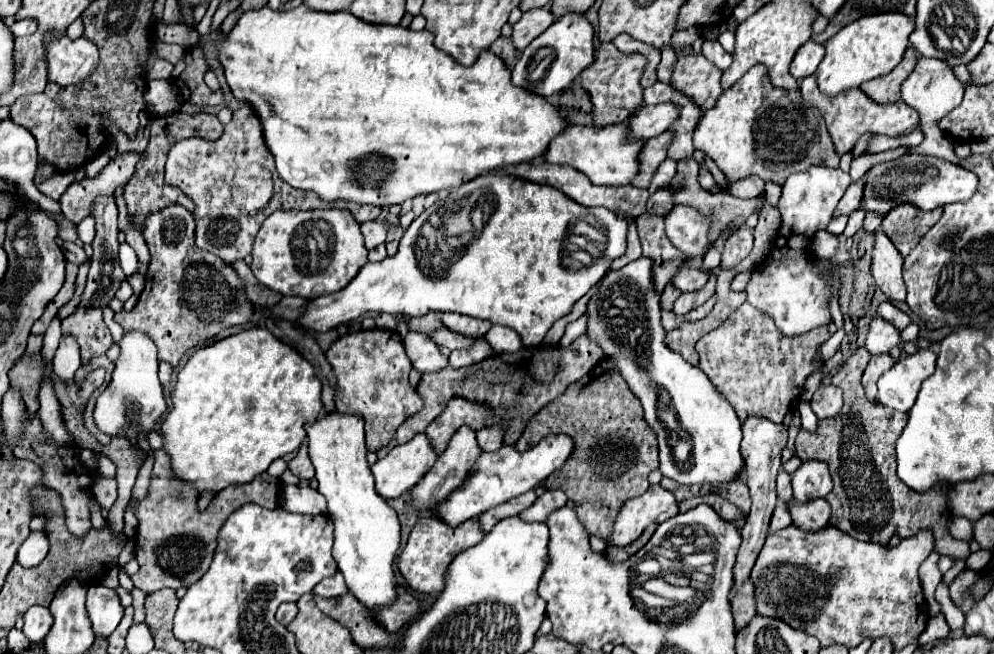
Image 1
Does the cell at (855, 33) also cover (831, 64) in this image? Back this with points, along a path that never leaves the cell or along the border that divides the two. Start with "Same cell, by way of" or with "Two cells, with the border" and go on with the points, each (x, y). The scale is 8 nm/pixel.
Same cell, by way of (839, 44), (834, 66)

